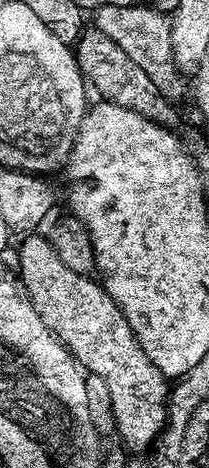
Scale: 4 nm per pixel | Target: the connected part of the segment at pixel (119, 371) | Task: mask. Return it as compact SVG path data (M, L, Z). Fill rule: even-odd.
M30 234L23 239L26 241L18 248L16 271L32 306L36 306L36 314L40 314L40 322L44 322L50 333L57 340L61 340L63 346L74 355L74 359L89 375L100 377L104 386L108 386L108 394L112 397L114 426L117 435L122 435L122 440L127 445L122 444L127 449L146 450L150 443L153 445L161 437L168 423L168 401L172 391L168 378L160 370L156 370L148 354L144 354L136 334L132 334L132 326L128 326L128 318L124 318L120 306L108 294L105 283L97 279L94 281L89 275L68 270L49 239L45 235L38 235Z

